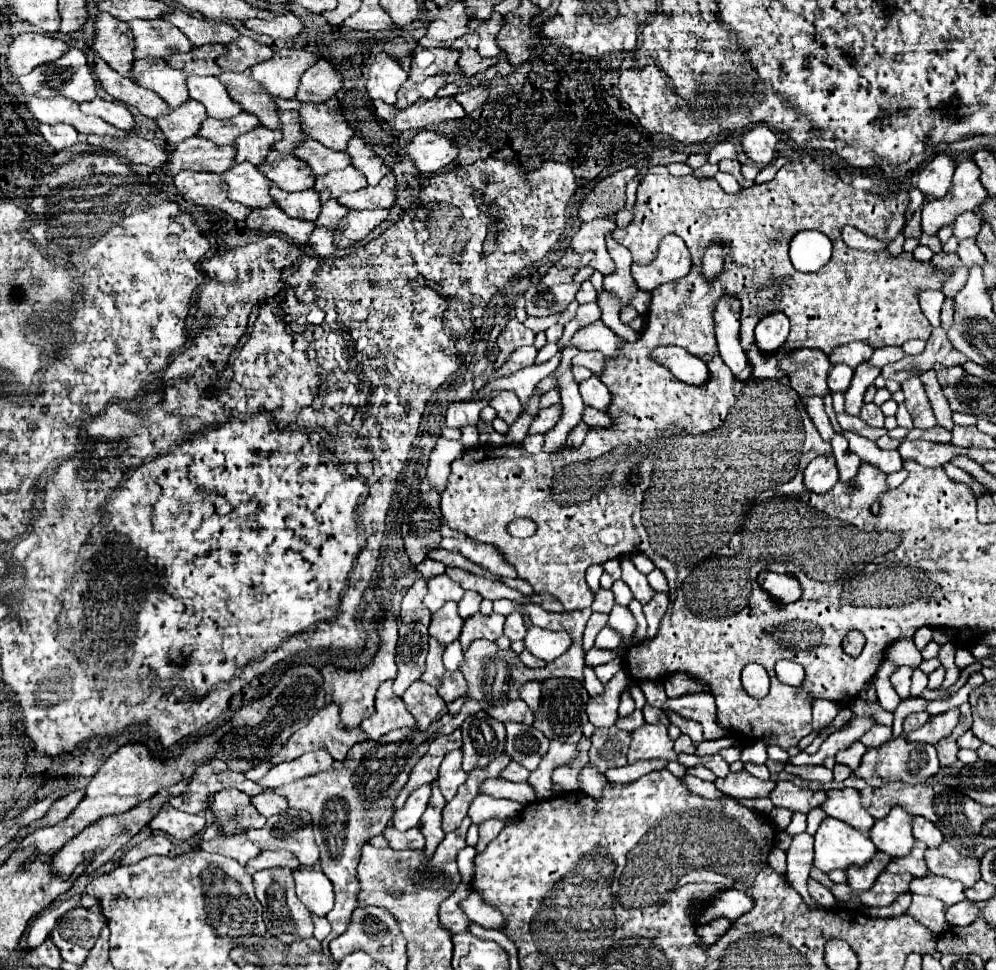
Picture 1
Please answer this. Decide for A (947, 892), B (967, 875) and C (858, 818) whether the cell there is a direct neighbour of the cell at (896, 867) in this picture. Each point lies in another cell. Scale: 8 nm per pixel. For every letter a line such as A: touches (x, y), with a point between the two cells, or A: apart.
A: touches (920, 877)
B: touches (925, 860)
C: apart

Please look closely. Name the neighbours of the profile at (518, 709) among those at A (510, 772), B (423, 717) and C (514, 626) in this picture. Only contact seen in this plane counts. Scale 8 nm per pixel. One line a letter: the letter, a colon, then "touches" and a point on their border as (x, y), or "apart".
A: apart
B: apart
C: apart

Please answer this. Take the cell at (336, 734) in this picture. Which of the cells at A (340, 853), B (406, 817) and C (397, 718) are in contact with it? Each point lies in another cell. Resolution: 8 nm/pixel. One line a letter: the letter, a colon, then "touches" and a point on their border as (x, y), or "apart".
A: touches (352, 746)
B: apart
C: touches (363, 732)

